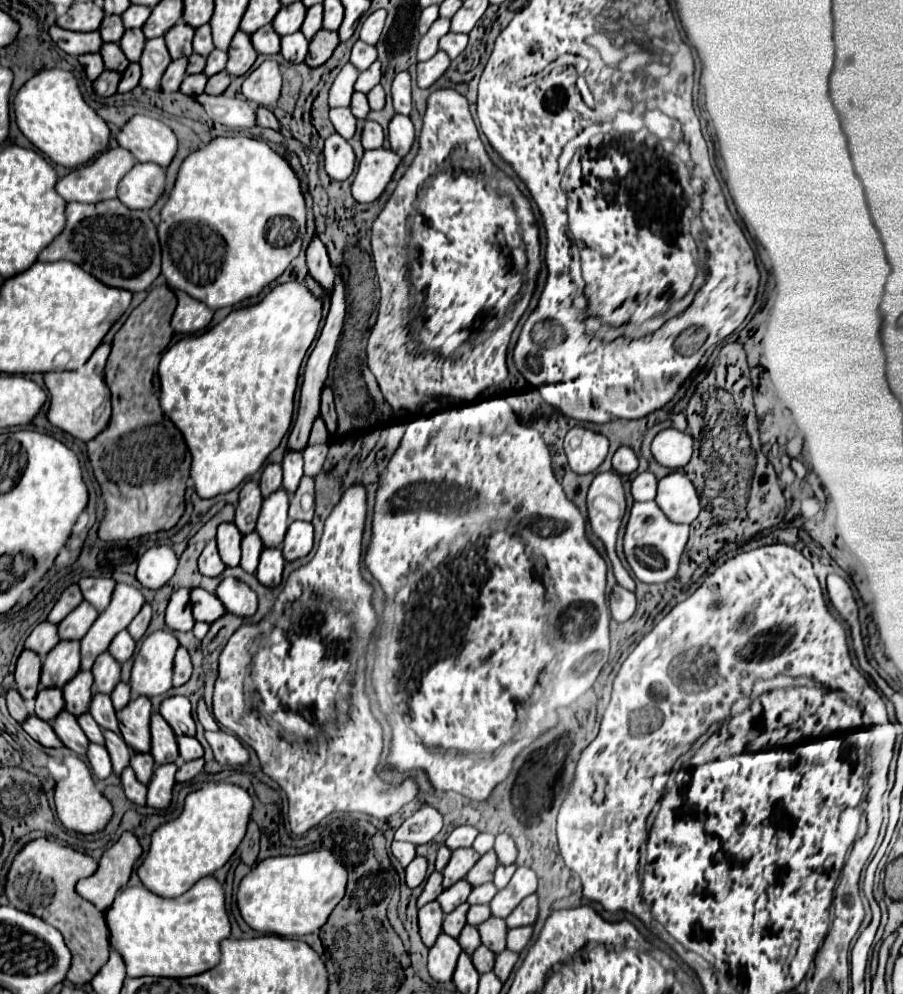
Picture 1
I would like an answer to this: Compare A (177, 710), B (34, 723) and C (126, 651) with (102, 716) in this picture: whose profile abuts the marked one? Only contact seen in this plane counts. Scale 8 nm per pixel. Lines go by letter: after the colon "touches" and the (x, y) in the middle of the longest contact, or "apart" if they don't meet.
A: apart
B: apart
C: apart

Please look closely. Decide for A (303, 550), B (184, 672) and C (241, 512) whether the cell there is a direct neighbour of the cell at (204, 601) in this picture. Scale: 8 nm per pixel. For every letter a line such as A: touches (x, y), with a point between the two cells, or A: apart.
A: apart
B: apart
C: apart

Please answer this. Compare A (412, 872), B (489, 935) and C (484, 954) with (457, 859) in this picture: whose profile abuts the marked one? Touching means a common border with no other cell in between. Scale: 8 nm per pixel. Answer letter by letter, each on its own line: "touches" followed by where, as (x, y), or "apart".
A: apart
B: apart
C: apart

